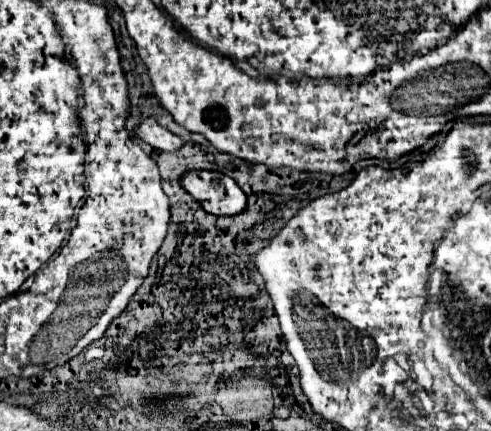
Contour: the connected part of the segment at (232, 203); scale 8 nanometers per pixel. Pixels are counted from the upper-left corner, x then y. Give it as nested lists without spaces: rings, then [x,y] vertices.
[[[196,170],[182,178],[182,186],[192,194],[206,212],[216,216],[234,216],[246,210],[246,194],[230,176],[220,172]]]

